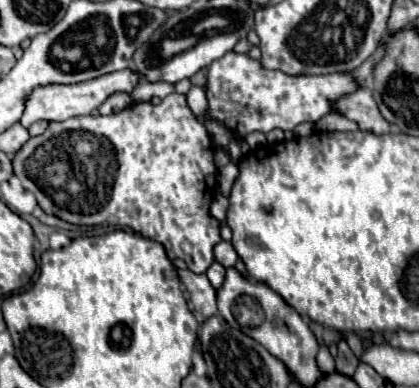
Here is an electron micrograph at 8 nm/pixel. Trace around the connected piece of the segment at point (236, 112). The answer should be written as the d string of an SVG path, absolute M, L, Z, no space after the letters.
M229 51L221 59L209 65L205 93L209 99L209 113L203 117L217 119L237 135L247 135L251 131L269 133L271 129L295 129L305 121L319 121L323 115L331 113L331 99L355 91L359 87L351 73L331 73L331 75L283 75L283 71L267 71L259 61L237 55Z

